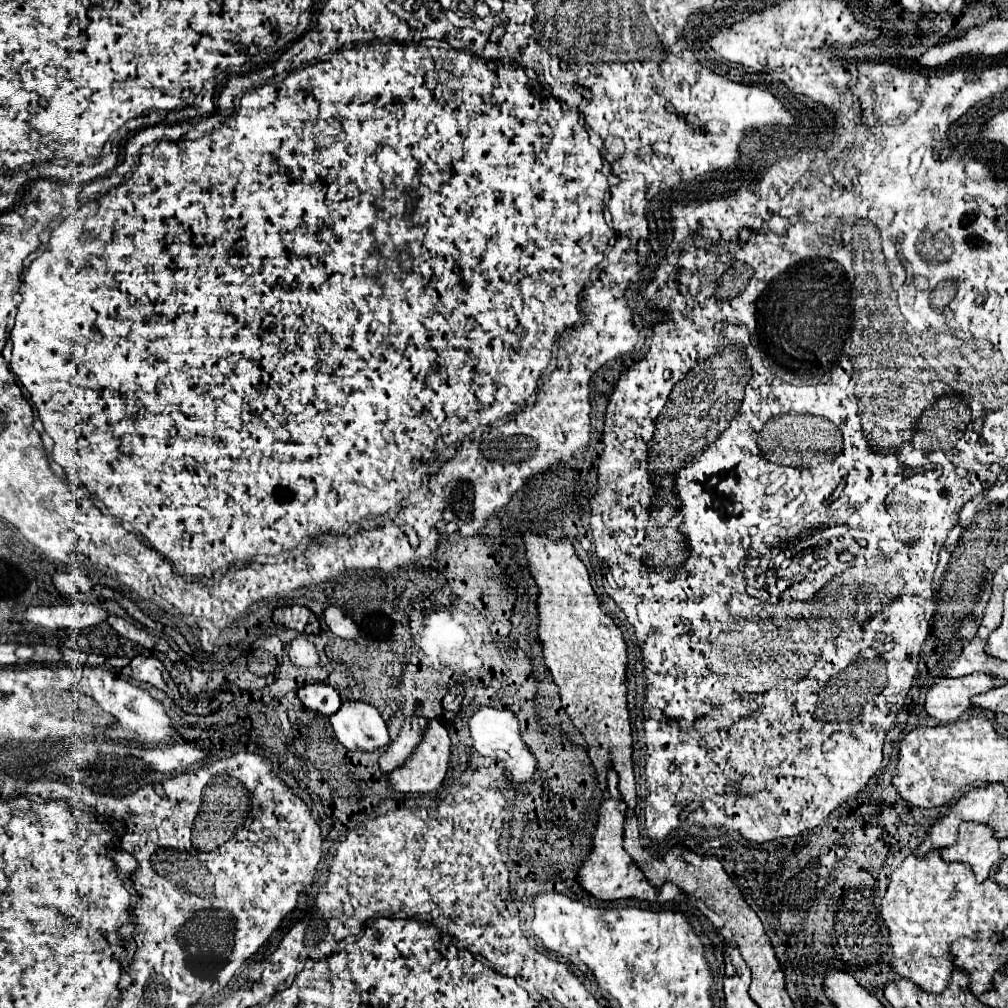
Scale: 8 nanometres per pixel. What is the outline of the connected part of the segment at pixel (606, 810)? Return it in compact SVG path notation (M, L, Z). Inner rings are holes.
M614 769L608 771L608 797L600 803L598 809L598 823L596 823L596 831L594 831L594 841L592 841L592 851L588 853L588 857L582 861L582 867L578 869L578 877L580 877L580 885L584 887L584 891L588 891L592 897L600 899L600 901L616 901L616 899L644 899L644 901L658 901L658 903L666 903L666 901L686 901L686 895L682 889L678 889L674 883L666 883L662 887L652 887L642 871L638 871L638 867L632 863L630 855L624 851L622 847L622 839L624 839L624 805L620 803L622 797L616 789L618 783L618 775Z

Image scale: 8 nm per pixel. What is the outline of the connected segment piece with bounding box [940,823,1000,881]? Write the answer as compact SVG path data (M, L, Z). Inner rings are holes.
M962 823L956 843L940 851L940 857L948 863L958 861L970 865L976 879L984 881L990 875L990 869L1000 863L998 839L984 825Z

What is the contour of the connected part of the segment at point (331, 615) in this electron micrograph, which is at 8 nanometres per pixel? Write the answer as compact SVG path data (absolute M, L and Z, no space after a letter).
M330 605L324 611L324 621L330 627L330 631L342 639L354 639L358 635L358 627L354 625L354 621L336 605Z

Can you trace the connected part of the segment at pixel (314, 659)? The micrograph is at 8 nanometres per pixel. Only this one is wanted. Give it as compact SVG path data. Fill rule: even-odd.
M302 635L292 639L288 647L288 655L290 655L290 661L298 667L314 667L318 663L318 653L316 653L314 643Z

